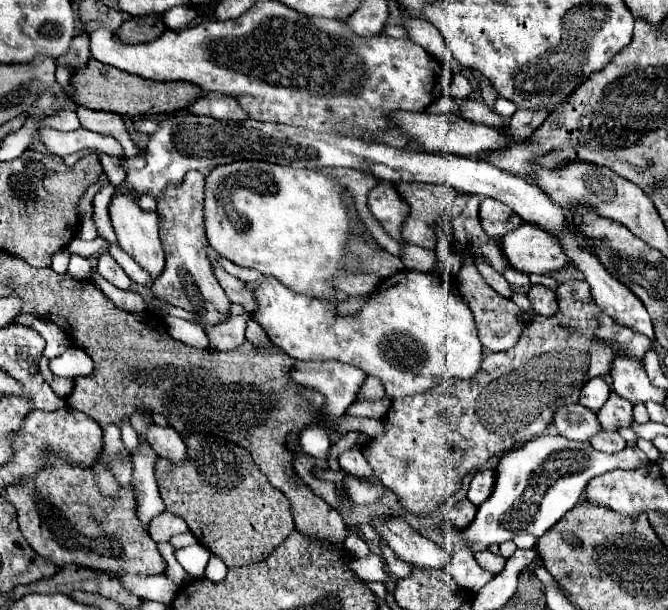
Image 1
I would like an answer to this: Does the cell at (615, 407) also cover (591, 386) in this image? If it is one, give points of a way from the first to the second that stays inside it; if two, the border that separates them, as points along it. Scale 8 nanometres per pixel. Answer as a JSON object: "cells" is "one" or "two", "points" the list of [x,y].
{"cells":"two","points":[[597,413],[600,411],[600,408],[602,408],[602,406],[607,402],[607,399],[611,394],[611,390]]}

